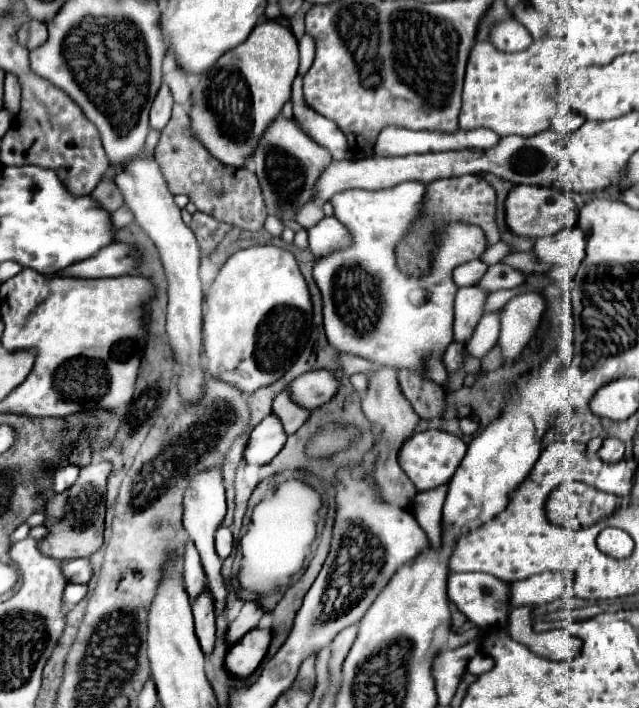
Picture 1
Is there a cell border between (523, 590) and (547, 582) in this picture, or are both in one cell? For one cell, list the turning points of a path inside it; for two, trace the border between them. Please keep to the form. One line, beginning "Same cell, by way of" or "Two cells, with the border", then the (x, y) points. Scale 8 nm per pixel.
Same cell, by way of (535, 586)

